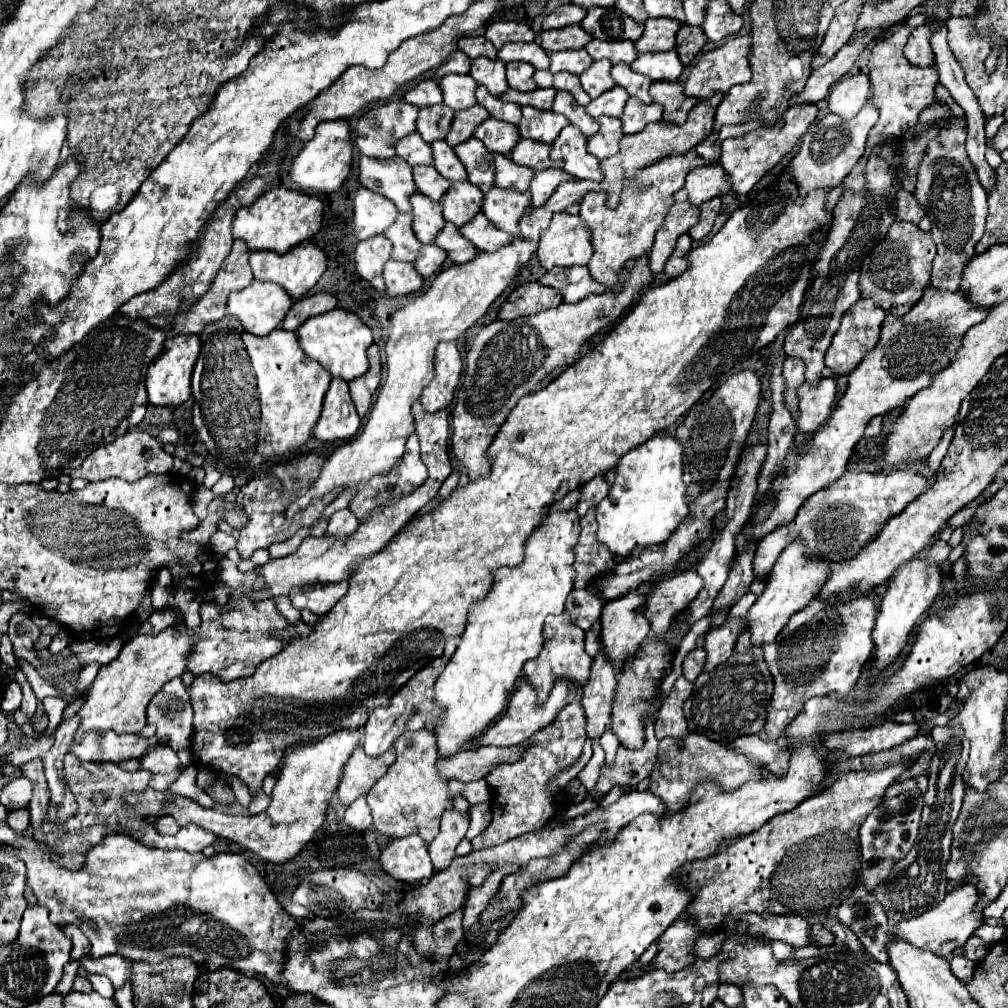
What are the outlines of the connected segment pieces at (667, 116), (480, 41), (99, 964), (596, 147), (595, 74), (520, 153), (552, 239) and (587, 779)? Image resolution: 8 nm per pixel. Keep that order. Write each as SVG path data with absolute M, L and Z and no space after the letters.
M655 81L649 87L649 95L653 97L653 103L663 105L663 121L675 125L683 125L691 107L697 103L697 99L683 95L683 87L679 83Z
M483 35L461 37L457 45L459 45L459 49L465 51L471 59L481 57L481 55L485 55L485 57L489 57L489 59L495 59L495 53L497 53L497 49L495 49Z
M109 955L101 959L79 959L79 967L83 967L87 973L105 975L111 979L115 989L121 989L127 981L131 981L131 961L119 955Z
M597 117L595 121L599 123L599 133L587 139L587 151L597 159L607 159L619 151L621 121L617 117Z
M603 59L603 61L593 61L591 67L587 71L583 71L583 75L579 75L583 89L591 99L599 97L603 91L607 91L615 85L609 75L609 69L611 69L611 63Z
M521 139L515 145L515 149L511 149L511 153L507 157L511 161L515 161L517 165L525 165L533 171L541 171L541 169L547 169L547 167L561 167L559 161L549 159L549 151L551 151L551 145L547 145L547 143Z
M555 213L551 219L551 225L541 233L539 239L539 249L537 249L537 257L539 263L545 269L553 269L555 265L559 267L571 267L571 265L587 265L587 261L591 259L591 235L587 233L585 223L579 217L573 217L569 213Z
M593 739L593 757L589 759L589 763L579 771L577 779L585 785L585 789L589 793L593 793L593 787L599 779L599 773L601 773L601 767L603 767L603 761L605 761L605 751L599 743L599 739Z

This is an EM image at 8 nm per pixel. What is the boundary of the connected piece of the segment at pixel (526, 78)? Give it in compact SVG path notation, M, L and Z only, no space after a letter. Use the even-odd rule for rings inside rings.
M511 61L507 63L507 83L511 89L517 91L533 91L537 85L533 83L533 73L535 67L523 61Z

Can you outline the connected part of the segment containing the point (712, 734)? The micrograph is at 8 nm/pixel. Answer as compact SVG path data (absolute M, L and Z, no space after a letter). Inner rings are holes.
M745 631L735 643L735 651L715 671L703 671L695 683L693 693L685 701L683 711L689 731L703 733L707 739L733 741L733 737L761 735L767 719L767 705L773 691L773 679L763 659L763 649L751 643L751 633Z

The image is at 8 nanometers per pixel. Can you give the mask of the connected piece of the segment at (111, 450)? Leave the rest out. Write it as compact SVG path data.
M129 431L123 437L117 437L111 445L103 445L95 449L83 465L71 473L73 477L81 477L85 481L103 481L107 477L117 477L123 481L137 481L149 473L169 473L173 469L173 457L157 447L159 443L147 435L145 431Z

